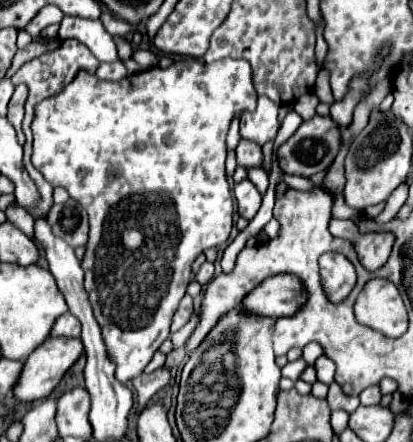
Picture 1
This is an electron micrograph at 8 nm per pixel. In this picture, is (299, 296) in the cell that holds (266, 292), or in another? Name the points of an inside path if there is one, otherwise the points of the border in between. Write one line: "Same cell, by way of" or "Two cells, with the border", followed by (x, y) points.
Same cell, by way of (281, 292)

